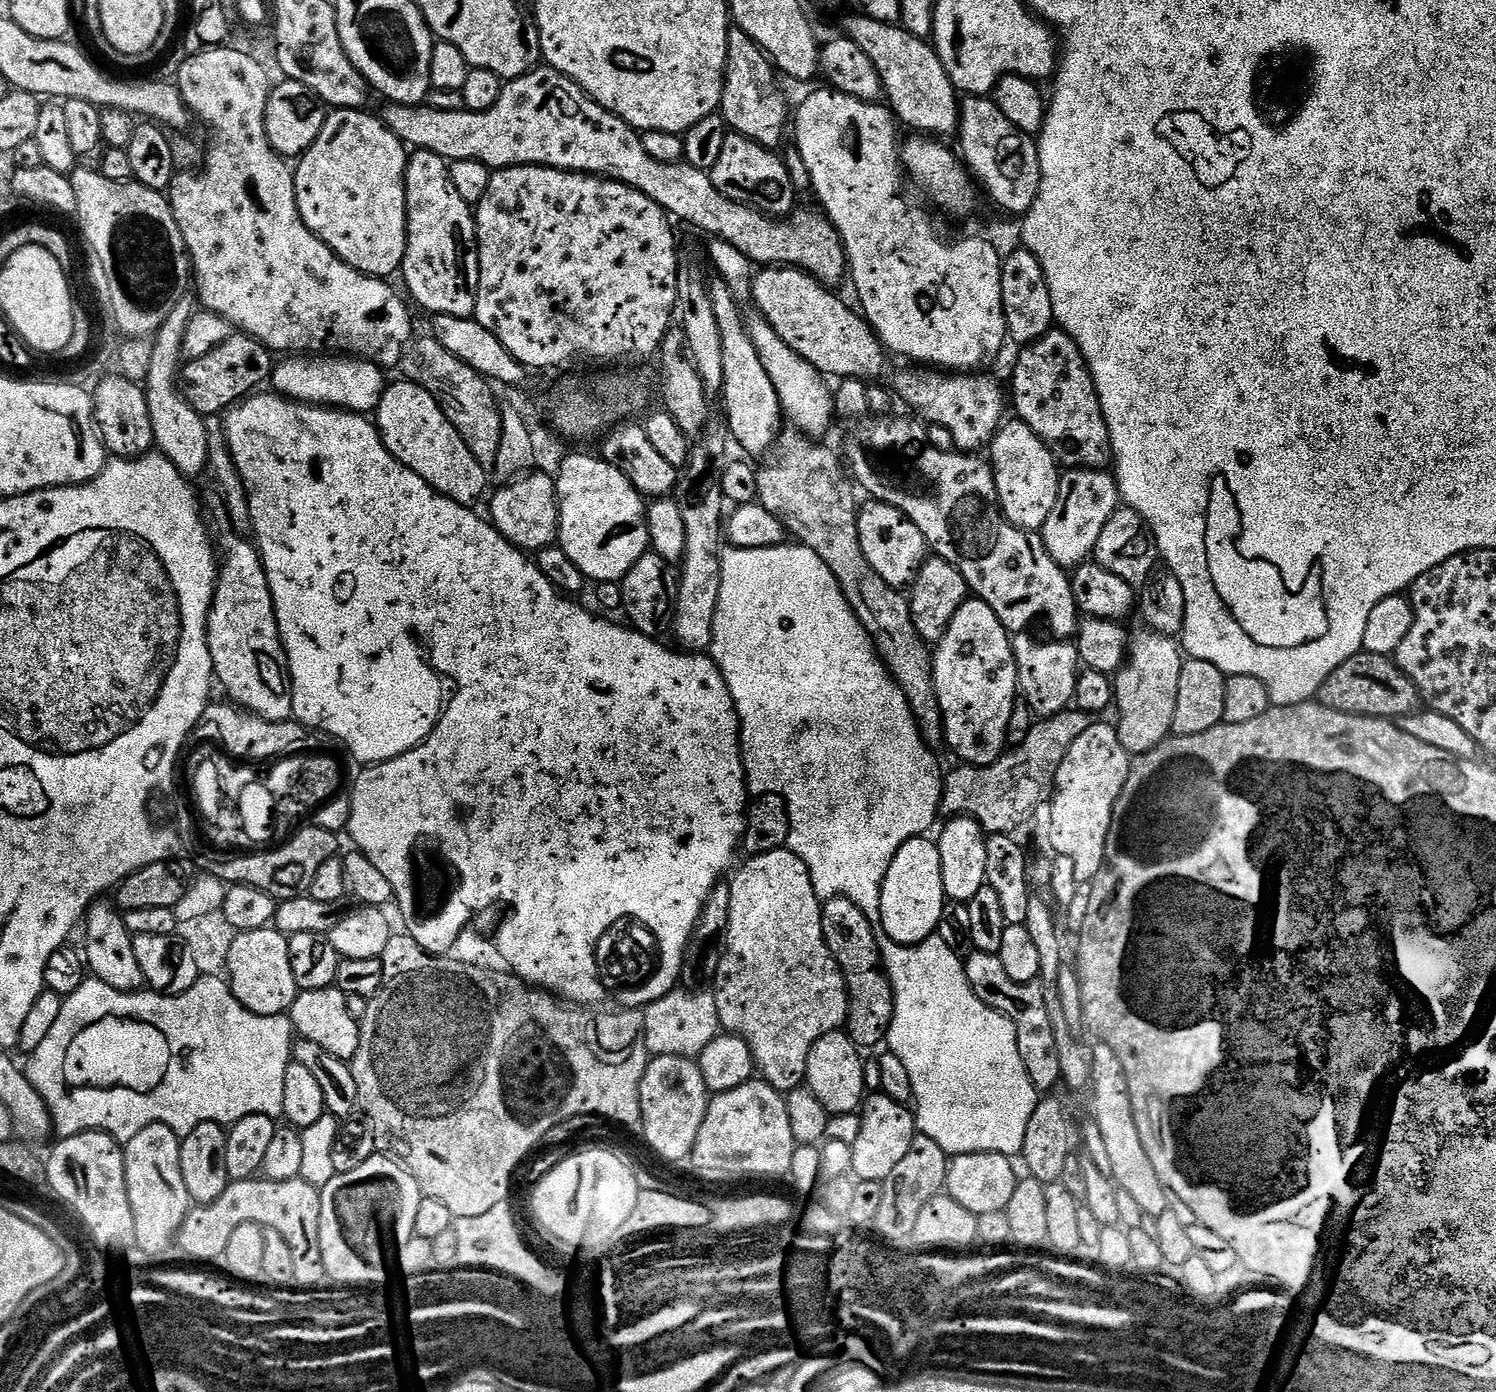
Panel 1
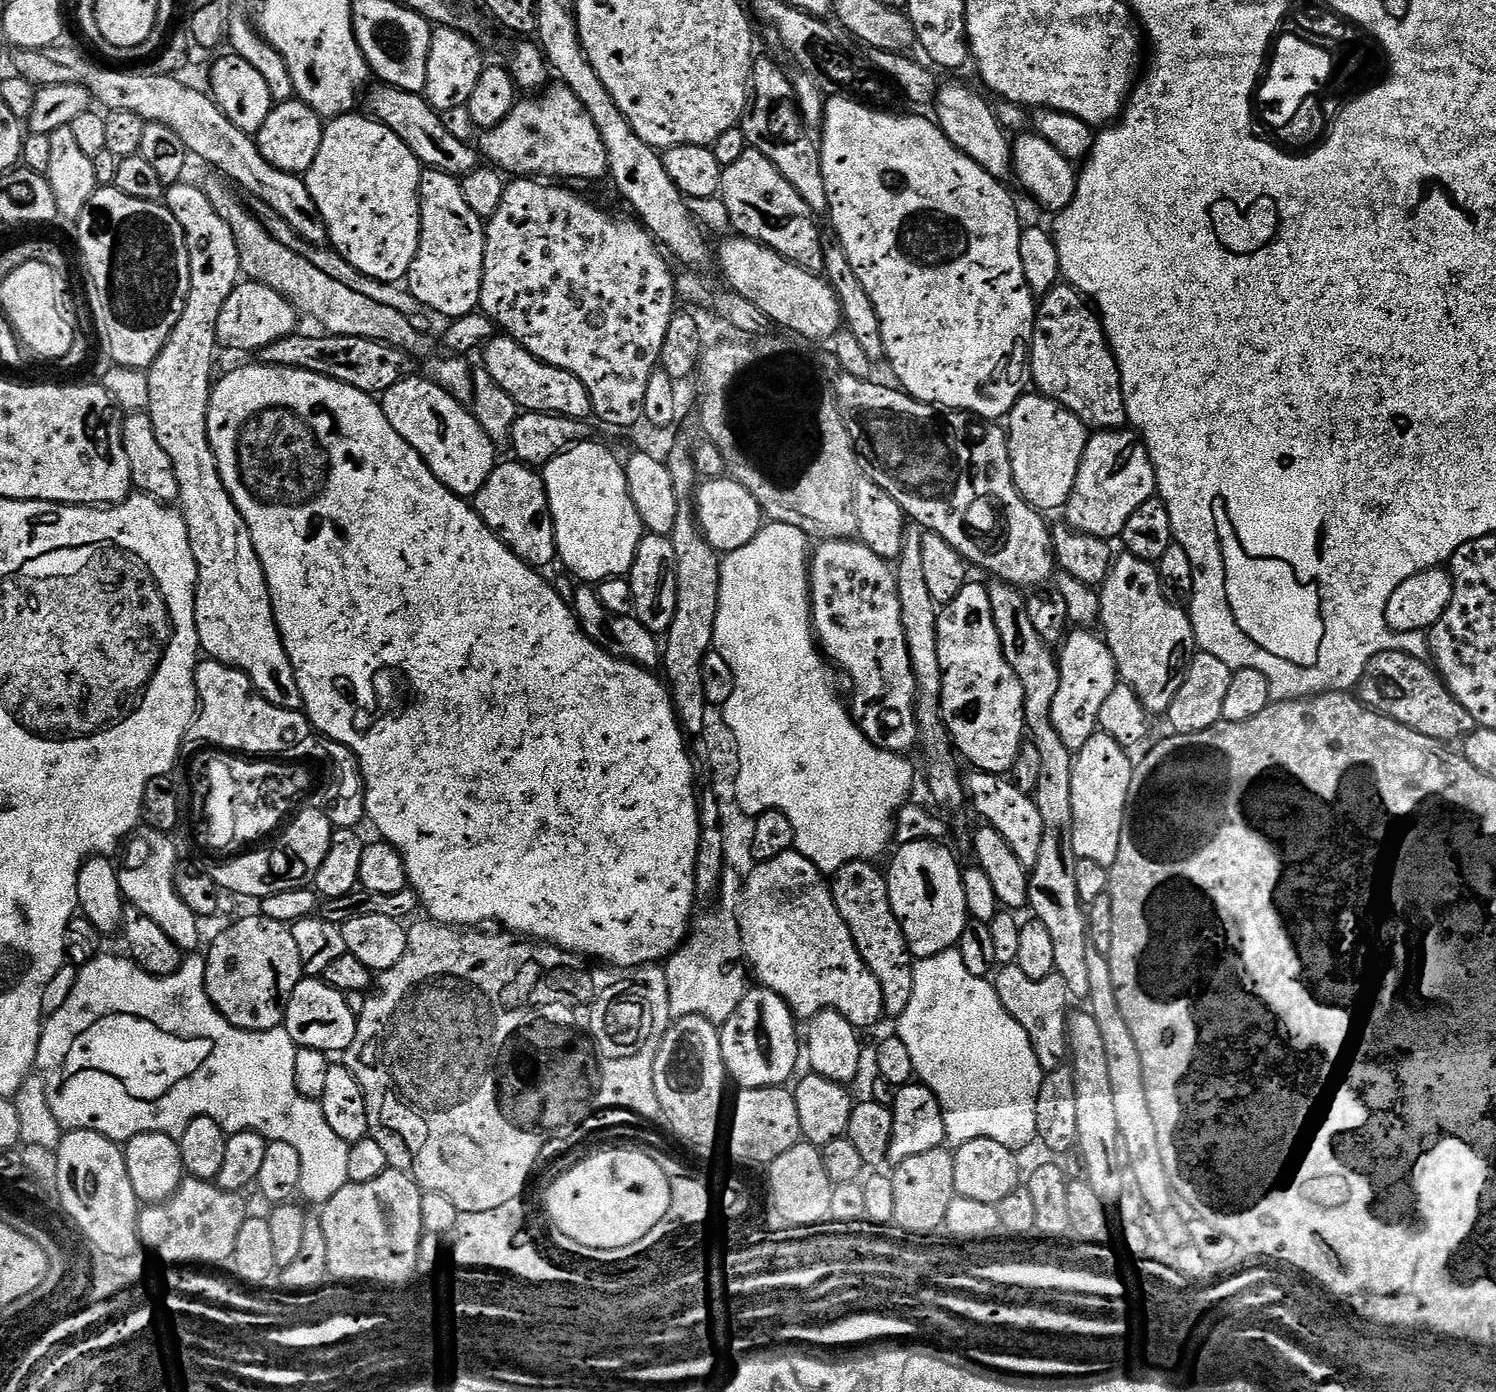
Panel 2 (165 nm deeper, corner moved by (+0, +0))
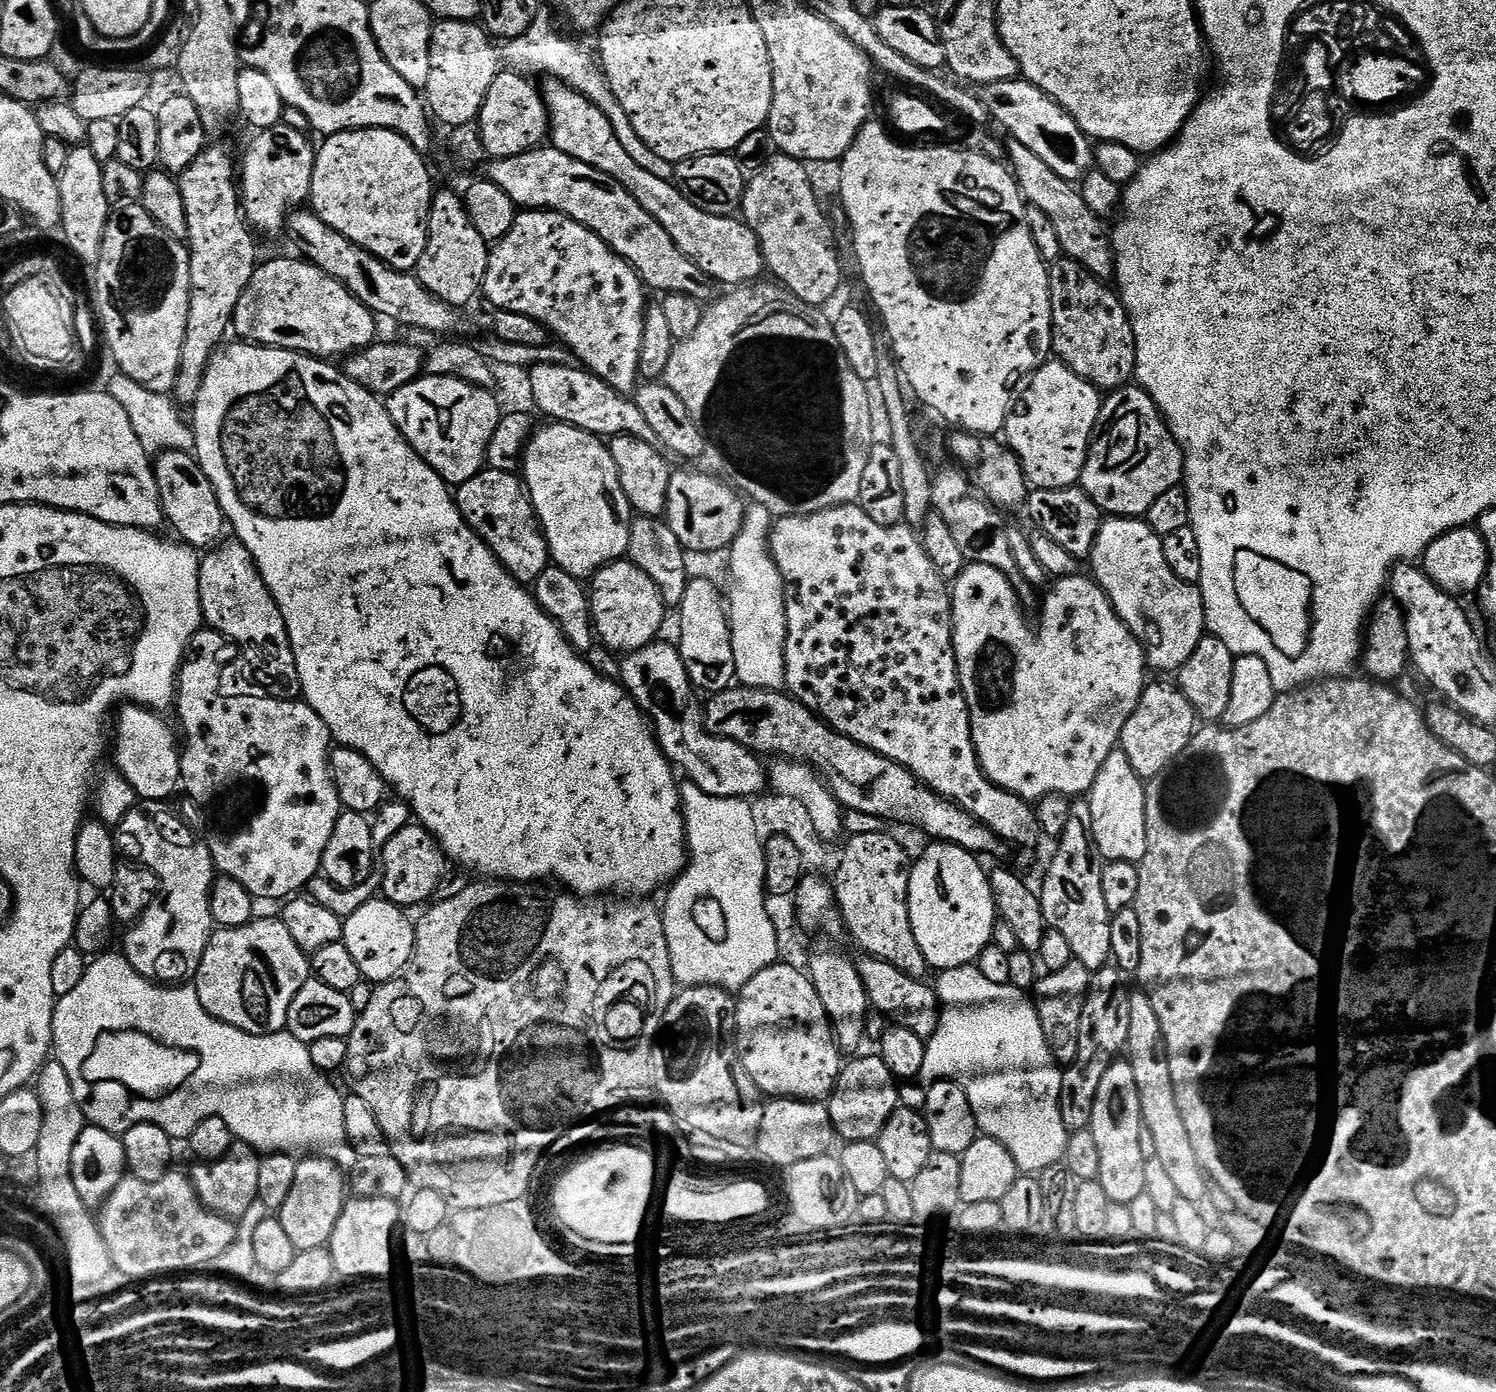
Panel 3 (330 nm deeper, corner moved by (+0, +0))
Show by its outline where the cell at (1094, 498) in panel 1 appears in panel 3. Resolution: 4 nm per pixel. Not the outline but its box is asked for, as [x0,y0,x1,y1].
[1079,386,1184,518]

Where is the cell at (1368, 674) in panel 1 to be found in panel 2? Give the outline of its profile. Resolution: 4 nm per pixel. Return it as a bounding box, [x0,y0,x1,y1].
[1356,651,1478,742]

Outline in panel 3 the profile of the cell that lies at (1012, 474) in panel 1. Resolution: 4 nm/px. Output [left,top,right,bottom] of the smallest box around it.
[1002,359,1101,490]

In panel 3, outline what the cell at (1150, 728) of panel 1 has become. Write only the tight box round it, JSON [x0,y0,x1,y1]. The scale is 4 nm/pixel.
[1090,516,1206,673]

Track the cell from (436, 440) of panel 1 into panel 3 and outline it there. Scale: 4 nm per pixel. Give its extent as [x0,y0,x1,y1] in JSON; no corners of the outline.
[386,375,502,486]

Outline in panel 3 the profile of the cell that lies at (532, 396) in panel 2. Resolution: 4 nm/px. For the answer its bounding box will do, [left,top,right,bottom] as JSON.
[529,364,663,448]

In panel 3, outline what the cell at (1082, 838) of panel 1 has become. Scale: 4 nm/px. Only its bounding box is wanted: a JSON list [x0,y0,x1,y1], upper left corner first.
[1086,750,1146,865]

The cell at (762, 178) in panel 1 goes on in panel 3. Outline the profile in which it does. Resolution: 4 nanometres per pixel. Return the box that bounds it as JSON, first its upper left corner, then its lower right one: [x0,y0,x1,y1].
[742,154,844,308]

